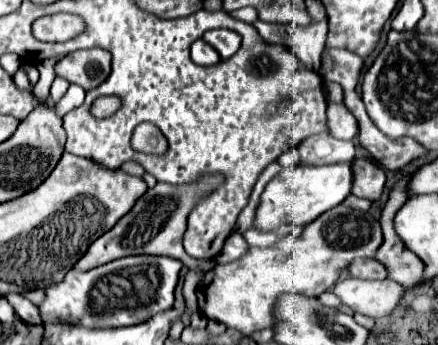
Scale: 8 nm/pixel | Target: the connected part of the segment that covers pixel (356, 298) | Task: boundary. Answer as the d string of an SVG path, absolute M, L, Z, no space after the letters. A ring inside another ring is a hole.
M344 278L334 284L332 292L344 306L352 308L352 312L360 312L372 318L388 316L404 296L404 288L392 280Z

